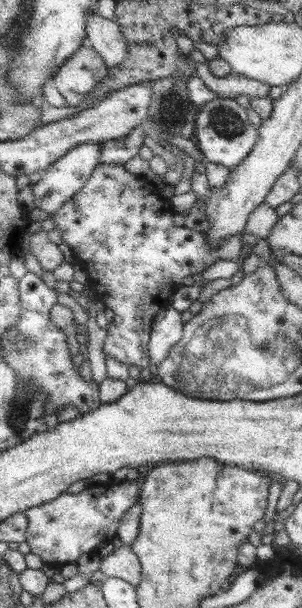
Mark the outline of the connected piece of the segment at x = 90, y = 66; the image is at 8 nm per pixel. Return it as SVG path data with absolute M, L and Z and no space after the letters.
M80 47L60 68L53 77L53 85L61 98L65 100L65 106L75 108L82 104L87 93L102 81L107 75L108 68L105 68L103 60L94 49Z

